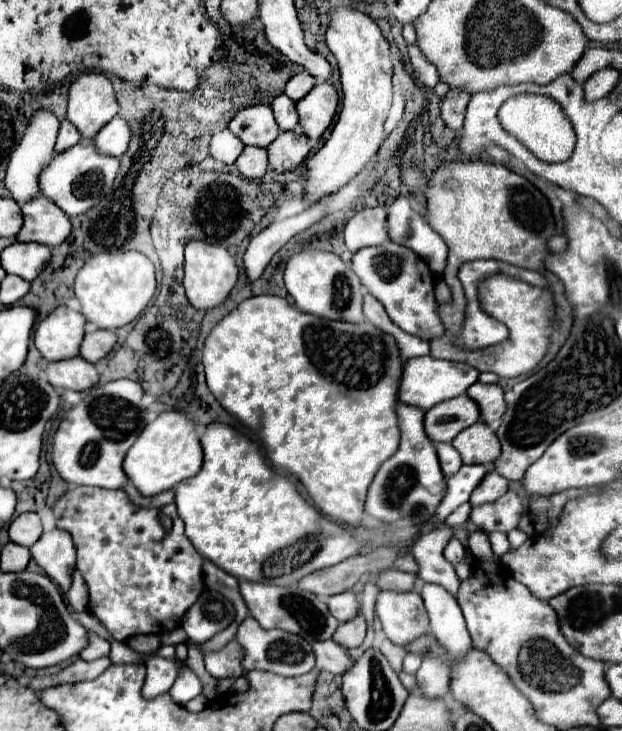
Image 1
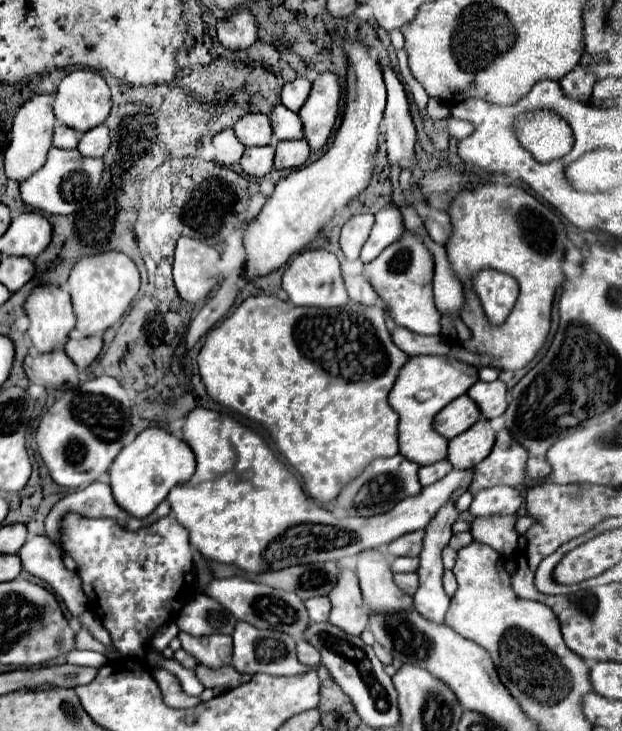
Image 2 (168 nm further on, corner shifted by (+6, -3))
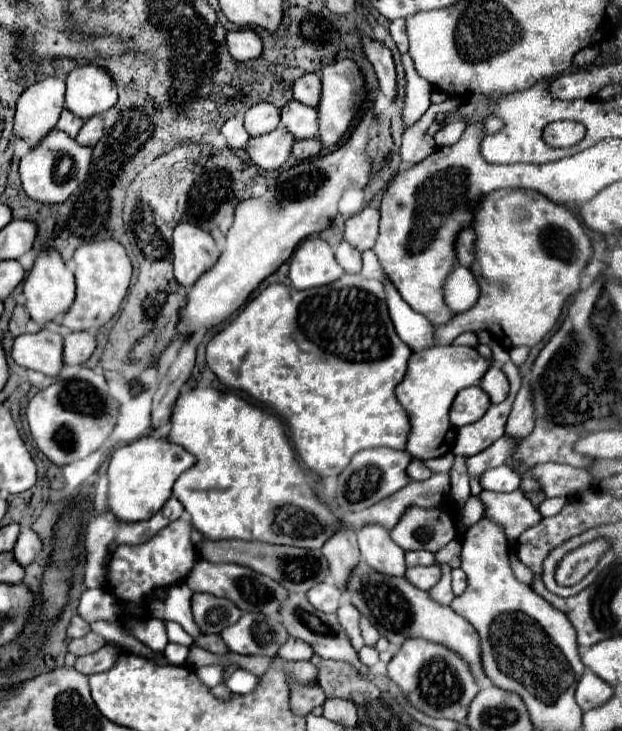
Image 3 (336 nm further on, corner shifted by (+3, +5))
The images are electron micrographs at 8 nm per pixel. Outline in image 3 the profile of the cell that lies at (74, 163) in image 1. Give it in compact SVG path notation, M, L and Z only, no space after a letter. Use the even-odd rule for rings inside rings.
M53 129L53 133L47 133L47 137L43 137L39 145L29 149L29 153L21 157L19 175L23 189L31 199L41 203L63 203L79 187L79 183L85 181L89 163L91 147L83 147L67 133Z

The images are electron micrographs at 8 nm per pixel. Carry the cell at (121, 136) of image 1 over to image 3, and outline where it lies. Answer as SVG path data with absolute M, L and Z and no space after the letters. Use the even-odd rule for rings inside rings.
M95 115L95 117L87 119L85 125L81 127L81 131L77 135L77 143L93 147L101 137L103 137L103 119L101 119L101 115Z

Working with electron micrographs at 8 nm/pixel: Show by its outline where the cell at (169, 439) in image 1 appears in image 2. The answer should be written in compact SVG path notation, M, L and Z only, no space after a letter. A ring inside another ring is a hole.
M150 425L118 453L110 467L110 485L116 503L130 515L144 519L156 509L158 503L166 499L172 487L186 483L194 471L196 461L190 445L160 425Z

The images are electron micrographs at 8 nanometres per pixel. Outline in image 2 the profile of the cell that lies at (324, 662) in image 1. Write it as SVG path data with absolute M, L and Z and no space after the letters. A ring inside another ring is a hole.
M298 641L298 659L306 665L318 665L320 663L320 651L314 645L308 645L308 641Z

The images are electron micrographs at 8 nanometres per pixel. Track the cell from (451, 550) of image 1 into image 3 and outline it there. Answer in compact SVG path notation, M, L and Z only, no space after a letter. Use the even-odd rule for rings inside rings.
M459 539L451 541L451 545L445 545L441 551L435 553L437 563L445 563L449 567L459 567L459 563L461 563L459 557L461 557L461 541Z

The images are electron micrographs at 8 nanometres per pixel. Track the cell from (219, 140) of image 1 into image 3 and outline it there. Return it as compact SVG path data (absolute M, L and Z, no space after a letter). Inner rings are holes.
M233 117L231 121L227 121L223 125L221 133L227 139L229 147L233 147L233 149L243 149L247 145L247 141L249 141L249 133L245 131L241 117Z

